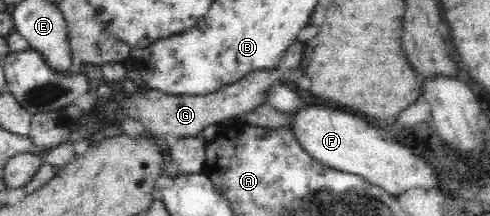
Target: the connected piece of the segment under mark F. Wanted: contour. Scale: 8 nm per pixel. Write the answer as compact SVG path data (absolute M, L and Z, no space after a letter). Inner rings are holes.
M303 106L291 113L292 123L289 129L294 140L311 158L322 165L363 177L367 182L373 182L375 186L383 188L391 196L411 188L436 190L440 179L425 157L411 148L381 137L376 128L365 124L363 118L325 106Z

